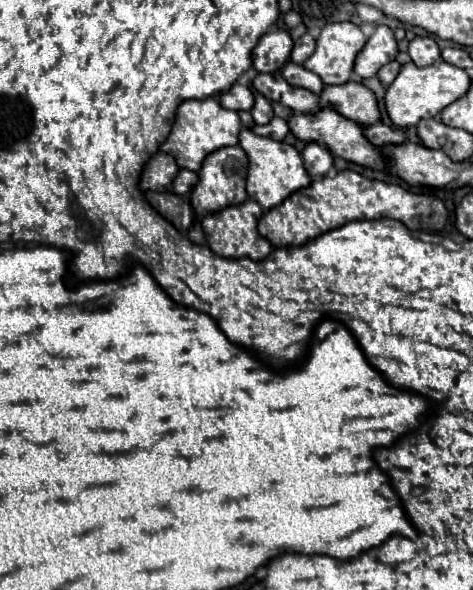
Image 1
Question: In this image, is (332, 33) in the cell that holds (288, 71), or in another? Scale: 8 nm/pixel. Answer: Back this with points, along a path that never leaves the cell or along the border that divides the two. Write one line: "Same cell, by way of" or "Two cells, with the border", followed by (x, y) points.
Two cells, with the border (303, 65), (303, 68), (317, 74), (324, 82), (324, 85)

